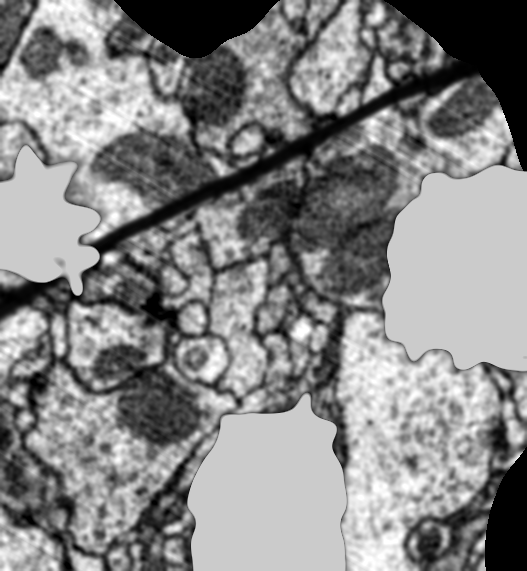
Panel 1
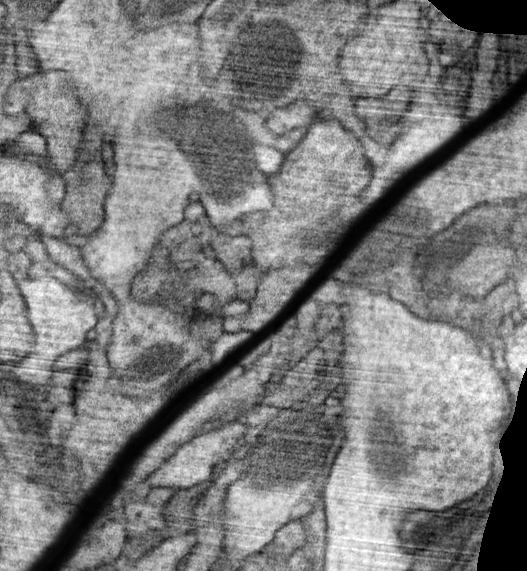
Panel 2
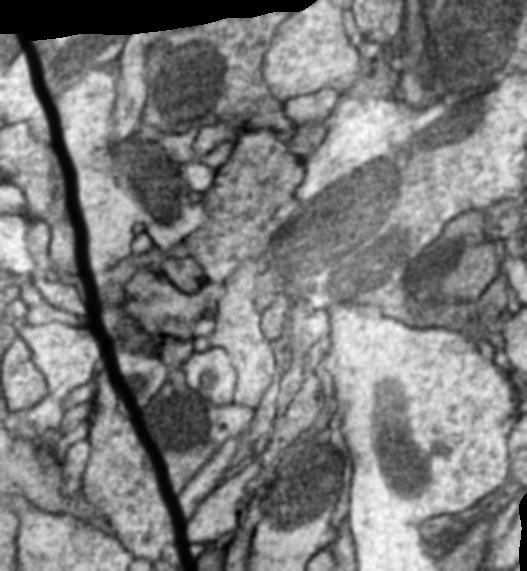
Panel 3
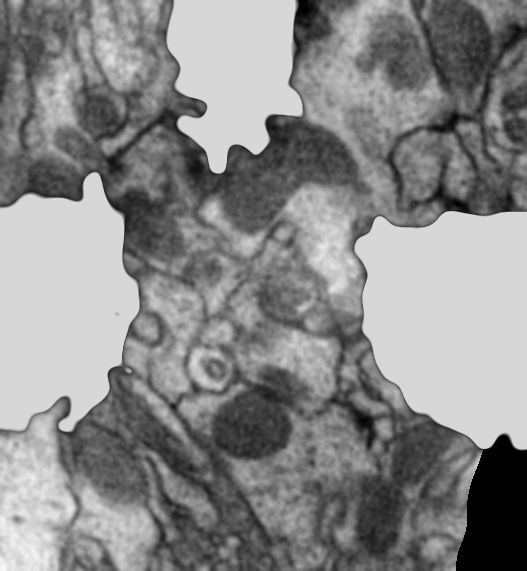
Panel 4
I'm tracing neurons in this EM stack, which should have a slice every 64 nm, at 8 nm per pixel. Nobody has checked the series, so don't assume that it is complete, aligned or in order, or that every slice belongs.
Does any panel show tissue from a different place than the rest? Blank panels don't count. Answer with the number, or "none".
none

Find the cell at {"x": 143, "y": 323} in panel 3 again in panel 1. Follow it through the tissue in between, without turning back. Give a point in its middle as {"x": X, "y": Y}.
{"x": 170, "y": 281}

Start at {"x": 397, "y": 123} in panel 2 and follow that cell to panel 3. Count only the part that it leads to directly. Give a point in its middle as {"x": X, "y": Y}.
{"x": 310, "y": 136}

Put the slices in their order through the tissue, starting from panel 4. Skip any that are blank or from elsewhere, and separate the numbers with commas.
4, 1, 2, 3

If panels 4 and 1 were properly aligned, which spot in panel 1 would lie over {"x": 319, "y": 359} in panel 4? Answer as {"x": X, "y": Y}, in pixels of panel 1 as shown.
{"x": 90, "y": 328}

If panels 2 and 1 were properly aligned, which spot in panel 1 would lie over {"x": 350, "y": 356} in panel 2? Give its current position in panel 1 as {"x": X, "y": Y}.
{"x": 339, "y": 374}

